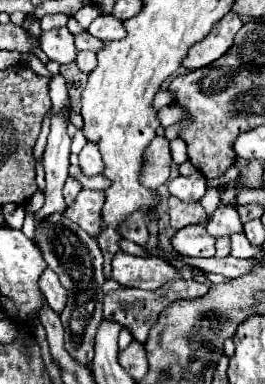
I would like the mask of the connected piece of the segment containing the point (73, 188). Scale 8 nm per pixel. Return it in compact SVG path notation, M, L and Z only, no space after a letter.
M67 178L65 180L65 186L63 186L63 198L65 198L65 202L67 204L71 204L71 202L75 202L75 196L79 194L79 190L81 190L81 182L77 182L75 178Z

